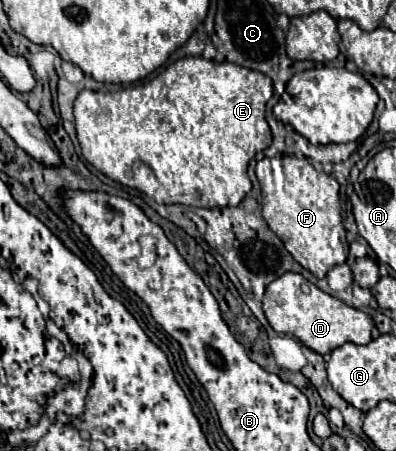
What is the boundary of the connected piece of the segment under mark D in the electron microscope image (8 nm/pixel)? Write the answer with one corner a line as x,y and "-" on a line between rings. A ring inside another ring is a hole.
286,272
284,276
276,278
266,286
264,294
264,314
268,324
278,332
278,334
290,334
296,336
304,346
318,354
328,354
334,348
352,342
352,344
368,344
372,340
372,318
348,306
346,302
322,292
320,288
314,286
300,274

